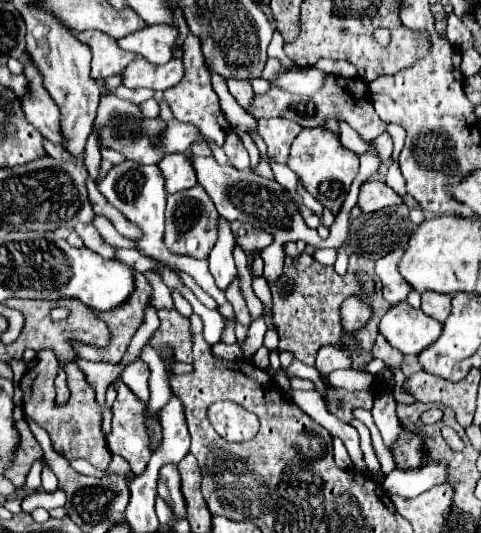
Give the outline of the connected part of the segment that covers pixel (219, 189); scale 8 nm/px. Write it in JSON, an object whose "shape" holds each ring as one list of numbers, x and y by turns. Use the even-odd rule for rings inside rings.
{"shape":[[212,156,210,158,192,158,192,160,194,160,194,170,196,170,198,184,212,198,220,216,224,216,230,222,240,220,240,222,252,224,252,226,272,234,272,238,274,238,272,244,260,252,260,256,264,260,264,278,268,282,276,282,276,278,282,274,282,264,284,264,282,244,304,240,308,246,318,248,318,242,320,242,318,232,310,230,306,226,306,222,304,222,304,218,298,210,296,200,276,180,266,180,262,176,252,174,250,170,244,170,244,172,236,170,230,164,220,166]]}

